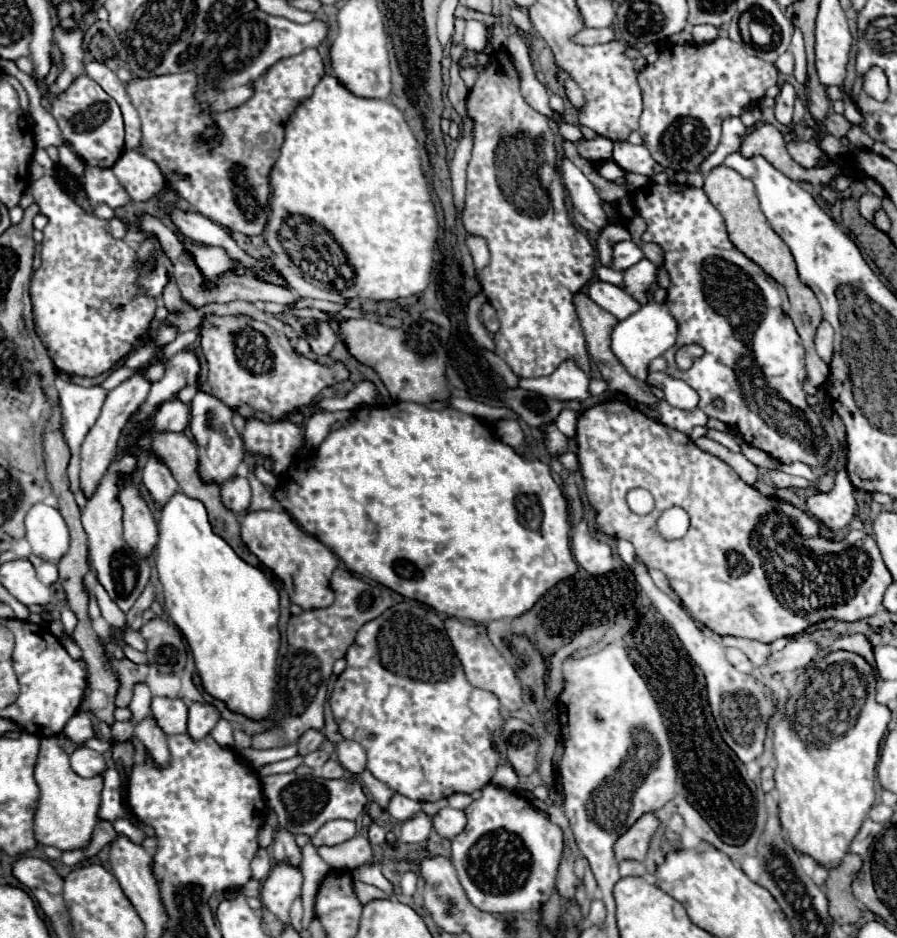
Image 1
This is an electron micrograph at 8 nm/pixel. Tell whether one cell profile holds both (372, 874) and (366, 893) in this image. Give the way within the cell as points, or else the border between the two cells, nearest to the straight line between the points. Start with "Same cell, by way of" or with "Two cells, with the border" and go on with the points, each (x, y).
Two cells, with the border (354, 880), (359, 880), (363, 883), (374, 885), (375, 887), (378, 887), (379, 889), (385, 891), (387, 895), (390, 895), (390, 898)

